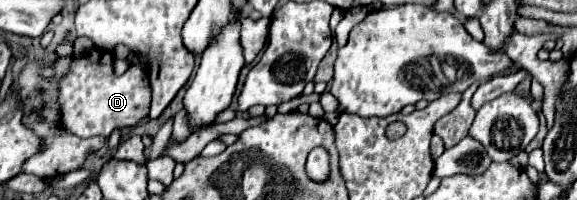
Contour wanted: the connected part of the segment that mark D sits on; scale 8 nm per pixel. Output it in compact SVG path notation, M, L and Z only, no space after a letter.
M91 47L83 57L71 61L69 73L63 75L59 87L59 115L61 129L77 137L109 137L115 129L135 127L149 115L151 105L151 87L147 71L139 65L131 65L127 73L115 75L113 71L113 53L107 49Z

